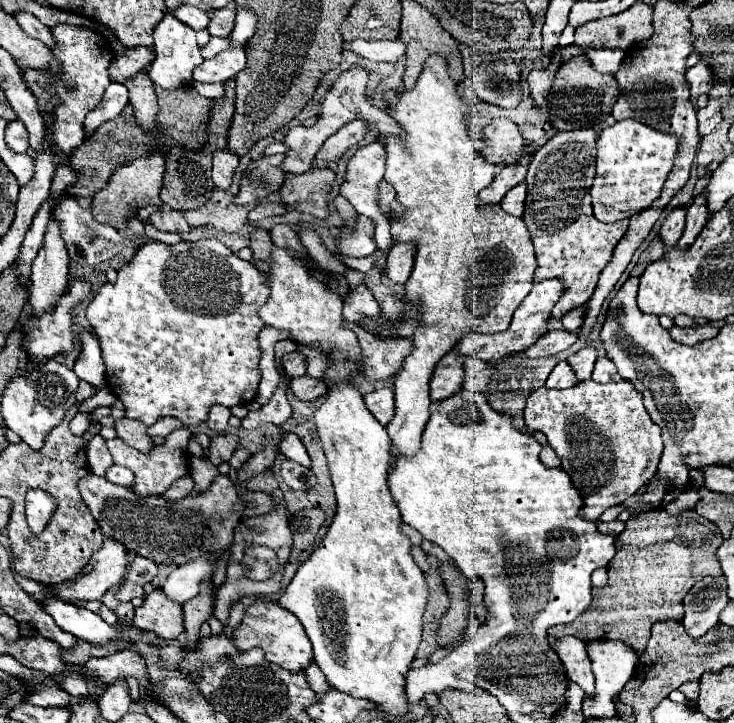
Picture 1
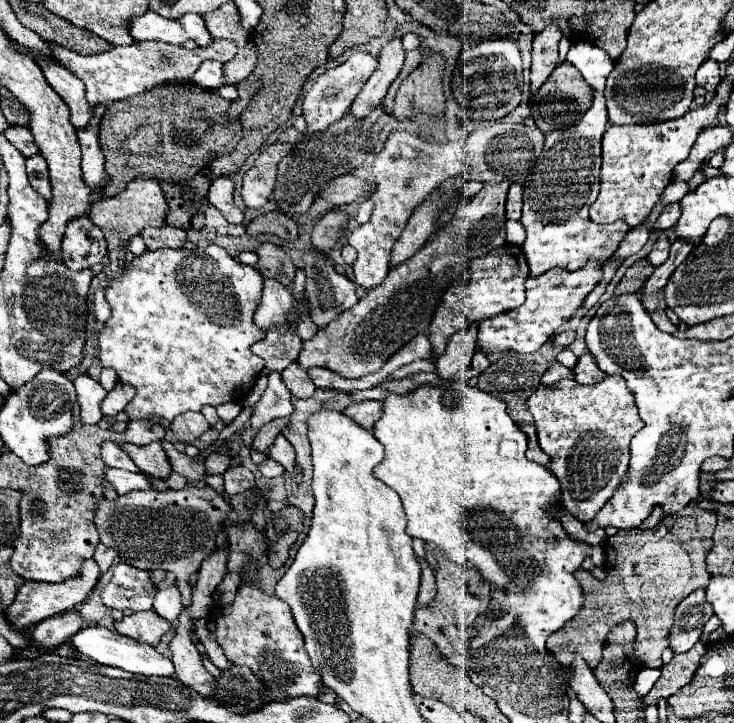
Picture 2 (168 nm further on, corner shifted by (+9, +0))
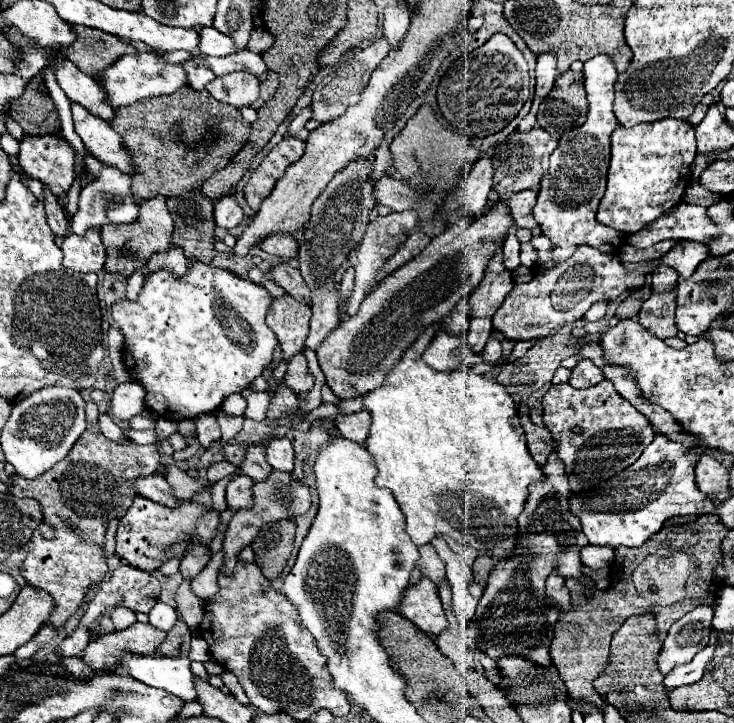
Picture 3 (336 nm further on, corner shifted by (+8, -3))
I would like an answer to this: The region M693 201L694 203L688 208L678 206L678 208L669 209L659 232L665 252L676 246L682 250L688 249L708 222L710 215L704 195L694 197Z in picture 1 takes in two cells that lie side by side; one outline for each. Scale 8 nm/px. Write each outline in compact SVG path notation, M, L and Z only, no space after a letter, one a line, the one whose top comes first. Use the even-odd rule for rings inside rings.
M700 194L698 197L694 197L693 201L694 203L686 210L685 229L677 243L677 247L682 250L688 249L694 244L710 216L704 195Z
M683 206L669 209L659 232L665 252L676 247L678 240L682 237L685 229L686 210L687 208Z

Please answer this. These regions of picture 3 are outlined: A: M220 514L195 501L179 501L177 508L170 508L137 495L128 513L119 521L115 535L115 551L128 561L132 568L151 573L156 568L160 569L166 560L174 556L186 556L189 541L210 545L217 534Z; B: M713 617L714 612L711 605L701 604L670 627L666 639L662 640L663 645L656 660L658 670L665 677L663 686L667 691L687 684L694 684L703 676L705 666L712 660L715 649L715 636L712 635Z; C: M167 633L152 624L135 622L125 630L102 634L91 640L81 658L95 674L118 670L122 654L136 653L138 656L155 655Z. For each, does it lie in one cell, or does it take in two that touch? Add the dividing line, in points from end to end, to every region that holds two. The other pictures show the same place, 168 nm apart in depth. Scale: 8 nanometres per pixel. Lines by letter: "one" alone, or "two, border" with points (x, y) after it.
A: one
B: two, border (711, 634), (708, 642), (692, 659), (687, 663), (677, 665), (666, 677)
C: one

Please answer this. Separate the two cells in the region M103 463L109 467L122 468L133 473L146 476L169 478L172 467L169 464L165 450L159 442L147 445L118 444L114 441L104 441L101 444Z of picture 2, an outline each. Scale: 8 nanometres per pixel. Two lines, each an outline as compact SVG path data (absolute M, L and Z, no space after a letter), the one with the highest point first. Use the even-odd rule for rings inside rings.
M104 441L100 449L102 461L106 466L122 468L126 471L143 474L143 471L135 465L135 462L131 460L128 453L119 448L118 443L114 443L114 441Z
M152 442L147 445L119 444L119 448L128 453L131 460L146 476L155 476L167 480L169 474L172 473L172 467L165 450L159 442Z

